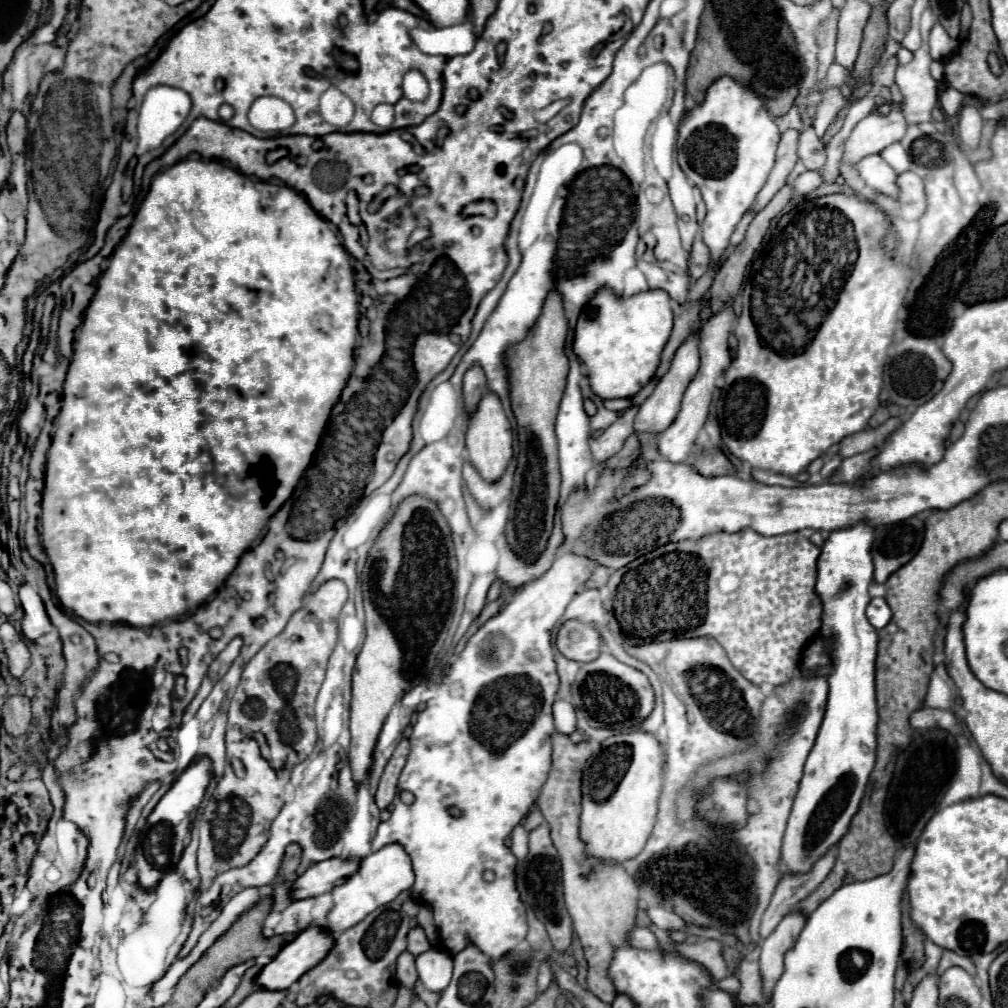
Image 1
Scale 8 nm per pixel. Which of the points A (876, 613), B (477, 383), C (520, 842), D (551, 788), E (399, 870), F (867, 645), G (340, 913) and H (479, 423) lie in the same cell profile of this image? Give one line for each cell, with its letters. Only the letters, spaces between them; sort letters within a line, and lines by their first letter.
A
B
C
D
E G
F
H

